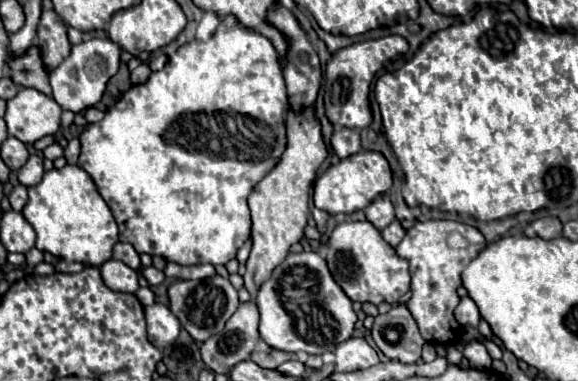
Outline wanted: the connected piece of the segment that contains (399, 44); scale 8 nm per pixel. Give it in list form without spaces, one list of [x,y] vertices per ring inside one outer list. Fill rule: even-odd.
[[[389,35],[381,39],[353,43],[349,47],[339,49],[333,53],[327,67],[325,67],[325,83],[323,83],[323,101],[325,101],[325,115],[331,123],[363,129],[371,123],[371,109],[369,109],[369,89],[375,73],[395,55],[407,53],[409,43],[401,35]]]

